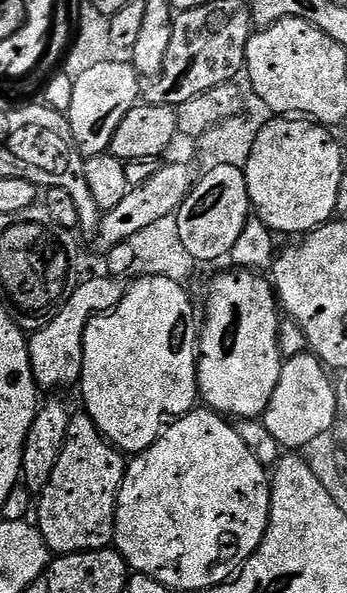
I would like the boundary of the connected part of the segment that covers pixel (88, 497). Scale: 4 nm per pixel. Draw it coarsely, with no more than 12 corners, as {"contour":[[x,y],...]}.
{"contour":[[71,414],[36,499],[51,552],[113,544],[123,452]]}

